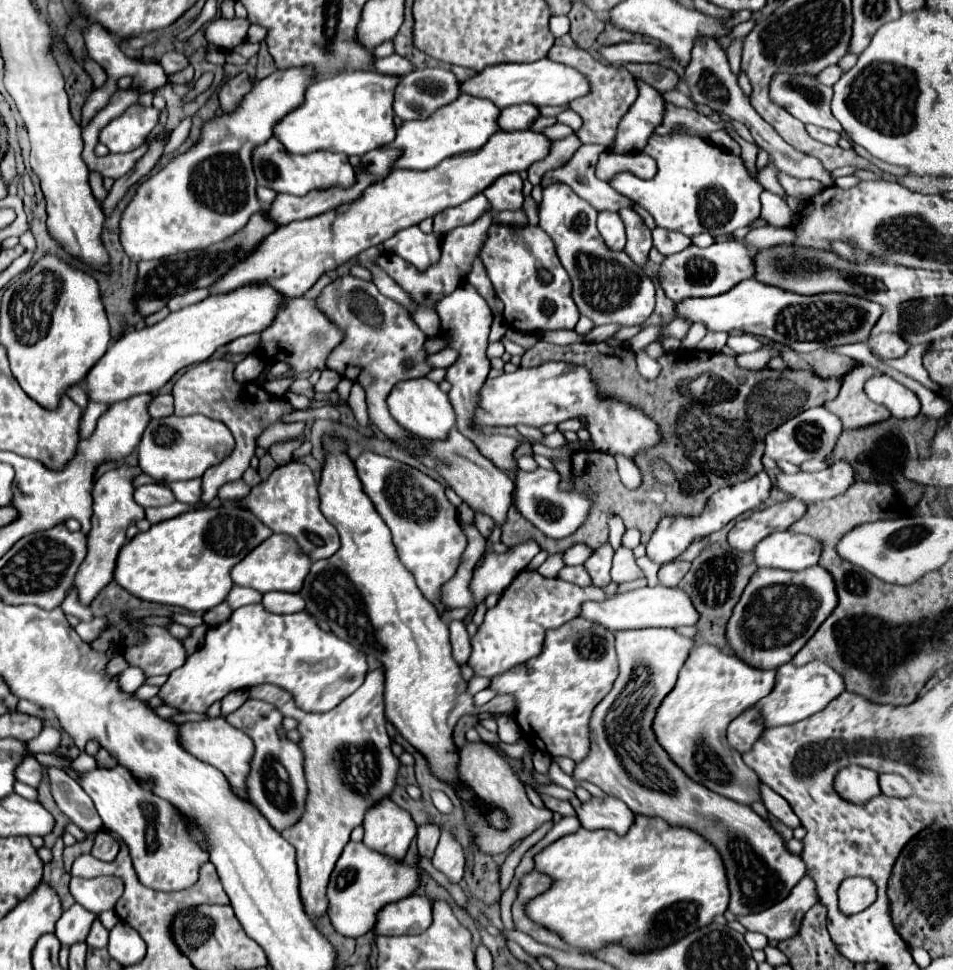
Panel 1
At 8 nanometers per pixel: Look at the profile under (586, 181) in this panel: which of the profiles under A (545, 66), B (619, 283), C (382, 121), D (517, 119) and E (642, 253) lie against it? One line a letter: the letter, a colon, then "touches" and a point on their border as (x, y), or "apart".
A: apart
B: touches (577, 194)
C: apart
D: apart
E: touches (623, 207)

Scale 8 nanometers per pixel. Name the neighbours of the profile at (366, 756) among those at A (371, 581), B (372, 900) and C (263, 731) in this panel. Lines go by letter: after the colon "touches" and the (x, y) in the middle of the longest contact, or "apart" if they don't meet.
A: touches (383, 694)
B: touches (330, 876)
C: touches (307, 788)

